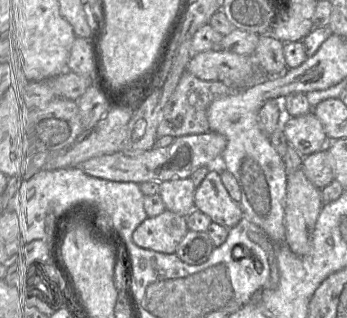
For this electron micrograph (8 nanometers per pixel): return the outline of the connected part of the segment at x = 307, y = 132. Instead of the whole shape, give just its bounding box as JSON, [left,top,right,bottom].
[282,111,329,157]

